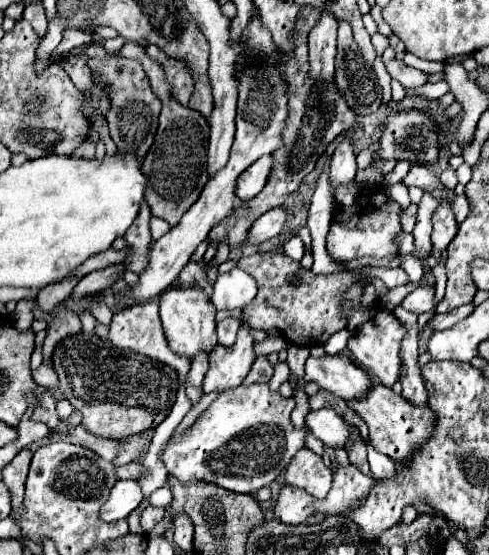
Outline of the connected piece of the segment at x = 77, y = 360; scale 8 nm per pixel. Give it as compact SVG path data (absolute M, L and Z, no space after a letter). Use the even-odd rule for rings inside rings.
M79 333L75 337L67 337L53 355L53 369L59 375L59 389L63 391L65 399L71 401L71 405L83 415L83 427L91 431L93 435L107 437L107 439L127 439L131 435L143 433L151 427L157 427L167 413L171 411L175 403L177 393L177 375L171 371L171 367L147 359L145 355L121 351L119 347L111 345L109 341L99 339L97 335L85 335Z

